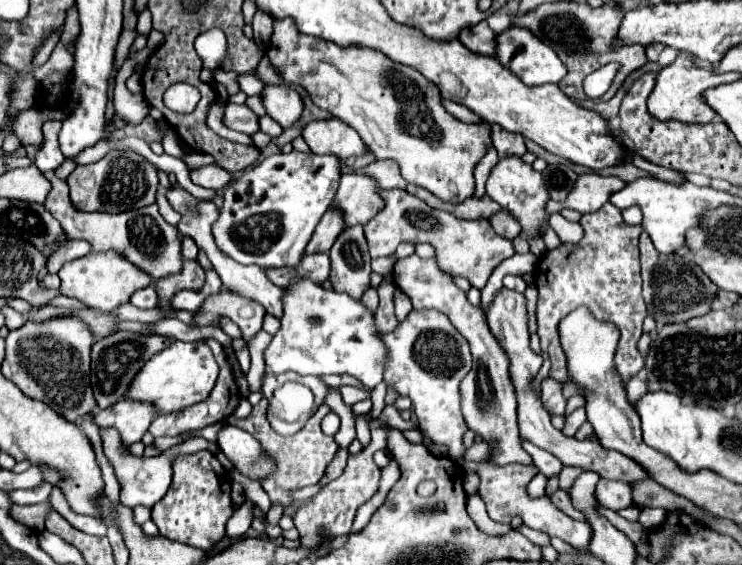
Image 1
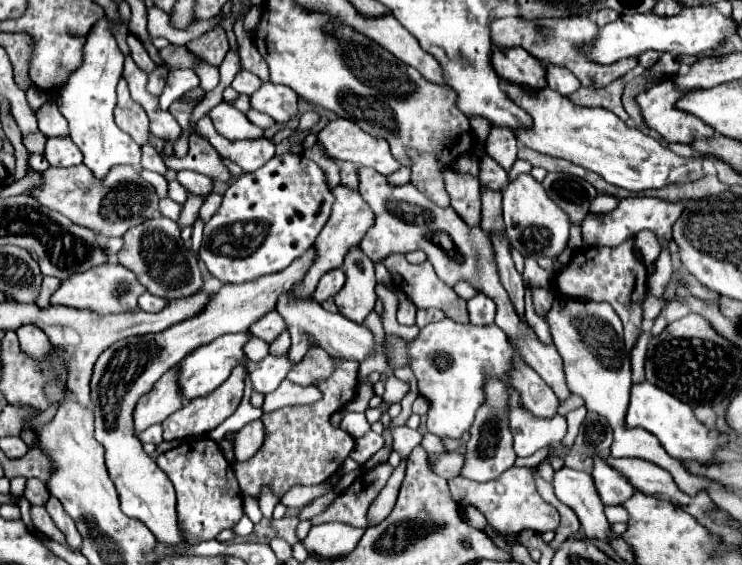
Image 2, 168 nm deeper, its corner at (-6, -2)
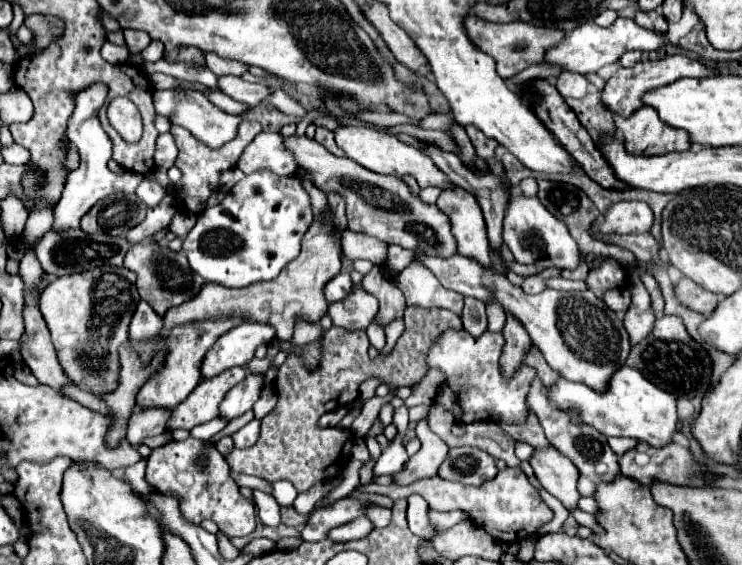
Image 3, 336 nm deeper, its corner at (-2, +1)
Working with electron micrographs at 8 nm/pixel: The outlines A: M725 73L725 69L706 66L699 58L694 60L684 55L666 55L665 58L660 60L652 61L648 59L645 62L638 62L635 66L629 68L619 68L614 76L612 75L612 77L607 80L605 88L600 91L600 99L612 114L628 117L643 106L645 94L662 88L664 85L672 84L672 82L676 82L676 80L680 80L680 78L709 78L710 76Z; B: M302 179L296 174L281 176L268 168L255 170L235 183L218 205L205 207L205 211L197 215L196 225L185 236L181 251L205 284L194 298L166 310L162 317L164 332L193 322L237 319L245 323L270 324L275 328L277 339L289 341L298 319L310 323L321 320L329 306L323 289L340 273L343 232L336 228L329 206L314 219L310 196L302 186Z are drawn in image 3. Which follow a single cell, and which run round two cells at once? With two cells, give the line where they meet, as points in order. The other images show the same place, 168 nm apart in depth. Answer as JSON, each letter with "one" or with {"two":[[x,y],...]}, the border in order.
{"A":"one","B":{"two":[[315,219],[302,236],[298,253],[271,279],[254,281],[243,286],[205,283]]}}

